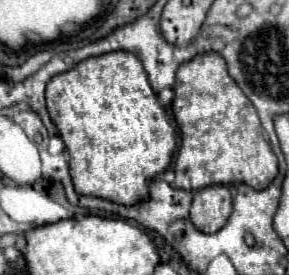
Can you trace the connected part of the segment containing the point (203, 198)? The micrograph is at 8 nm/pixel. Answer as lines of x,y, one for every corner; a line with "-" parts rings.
208,186
194,192
190,206
192,224
204,232
218,232
230,218
232,196
226,186

